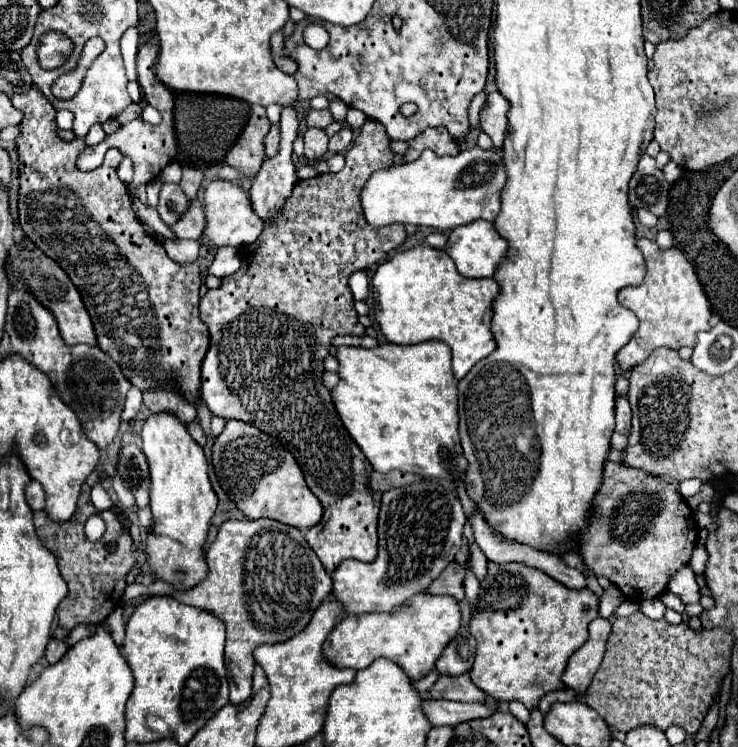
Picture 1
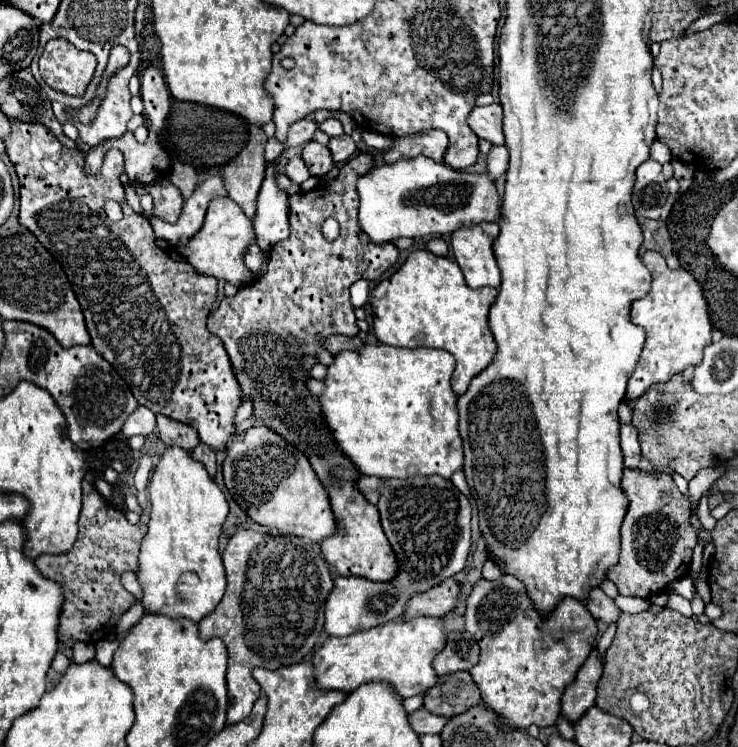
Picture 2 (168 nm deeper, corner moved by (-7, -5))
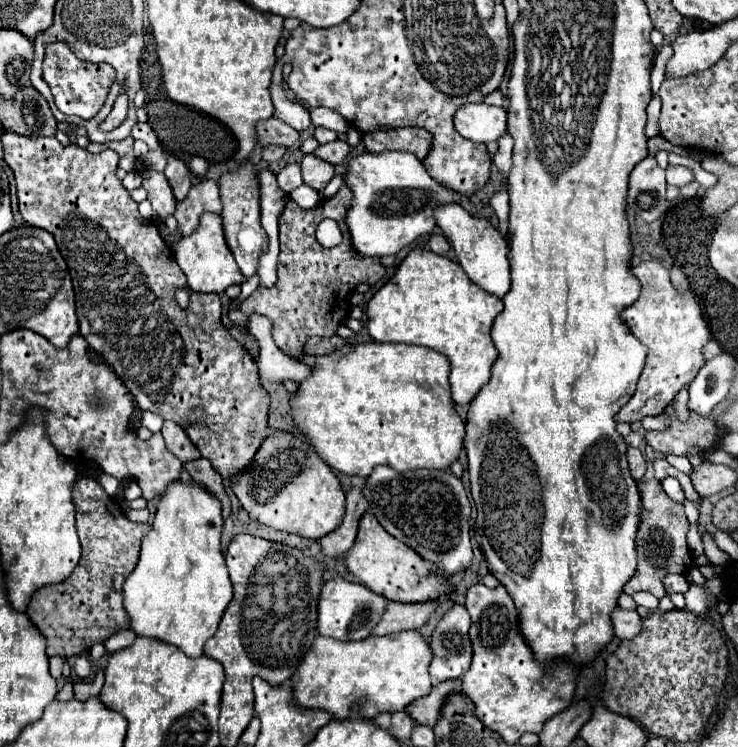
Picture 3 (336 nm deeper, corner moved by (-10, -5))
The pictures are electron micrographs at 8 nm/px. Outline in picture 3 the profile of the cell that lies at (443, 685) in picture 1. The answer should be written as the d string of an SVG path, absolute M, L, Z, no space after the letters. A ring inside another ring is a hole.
M441 681L439 685L435 685L431 689L429 695L417 699L415 703L411 703L407 707L407 713L411 715L411 719L415 719L419 725L427 725L427 727L433 727L439 719L439 711L443 707L443 701L445 697L451 693L451 691L459 691L461 689L461 681Z

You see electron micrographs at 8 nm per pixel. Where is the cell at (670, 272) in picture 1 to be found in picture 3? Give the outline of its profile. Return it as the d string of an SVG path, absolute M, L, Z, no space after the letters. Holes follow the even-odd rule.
M659 261L639 263L637 267L633 267L633 275L641 283L641 295L621 313L621 319L629 327L629 331L649 349L649 353L635 395L615 415L615 421L623 421L629 425L641 421L647 415L663 413L667 403L671 403L673 397L695 379L695 375L703 367L701 349L711 337L697 297L693 293L681 295L671 285L669 271Z

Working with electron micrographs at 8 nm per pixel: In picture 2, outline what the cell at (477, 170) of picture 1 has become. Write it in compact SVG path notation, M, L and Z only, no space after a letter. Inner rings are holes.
M424 155L408 161L398 161L392 165L380 165L368 171L364 177L358 179L358 195L360 195L360 227L362 231L374 241L396 241L398 237L424 237L424 235L450 235L460 227L480 225L484 221L492 223L500 217L500 193L496 183L490 179L488 173L472 173L472 171L456 171L446 163L432 161Z

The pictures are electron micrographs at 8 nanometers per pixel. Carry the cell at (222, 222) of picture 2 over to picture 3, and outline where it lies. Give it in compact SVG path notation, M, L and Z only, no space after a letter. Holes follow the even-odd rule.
M203 213L195 233L173 243L171 251L173 251L173 257L179 263L181 271L187 277L189 291L193 291L193 293L223 293L227 287L245 281L245 277L239 273L239 267L237 267L235 259L231 257L231 251L225 243L223 223L217 213Z

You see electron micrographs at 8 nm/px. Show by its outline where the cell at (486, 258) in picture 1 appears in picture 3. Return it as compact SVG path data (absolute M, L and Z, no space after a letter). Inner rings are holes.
M457 203L439 205L439 209L435 209L435 221L437 221L437 227L443 231L443 235L451 241L451 245L455 249L455 255L459 259L459 265L463 267L467 277L475 285L485 289L489 295L495 295L495 297L503 299L505 293L511 287L511 275L509 275L509 261L507 261L509 245L501 237L501 233L497 229L493 229L491 223L487 223L485 219L471 217Z

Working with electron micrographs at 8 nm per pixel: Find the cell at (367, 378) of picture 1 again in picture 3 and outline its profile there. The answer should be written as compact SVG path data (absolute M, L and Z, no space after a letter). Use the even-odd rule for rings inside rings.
M361 343L361 345L345 345L339 351L333 351L329 355L317 357L311 375L299 383L299 389L291 397L291 417L293 423L299 427L299 431L307 437L311 447L317 451L317 455L335 471L345 473L345 475L359 475L367 477L373 467L377 465L389 465L395 471L409 471L409 469L447 469L455 459L459 459L459 453L463 449L463 437L465 437L465 423L457 415L451 393L449 393L449 361L445 355L429 349L429 347L419 347L419 345L405 345L405 343Z

